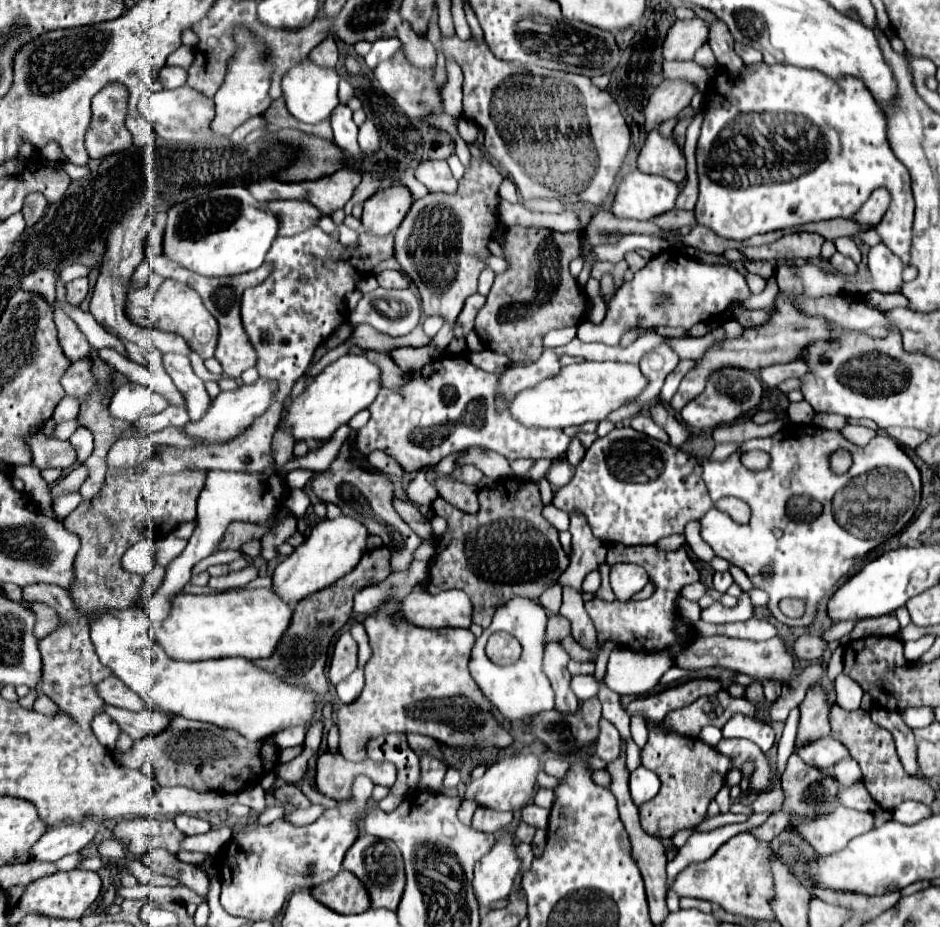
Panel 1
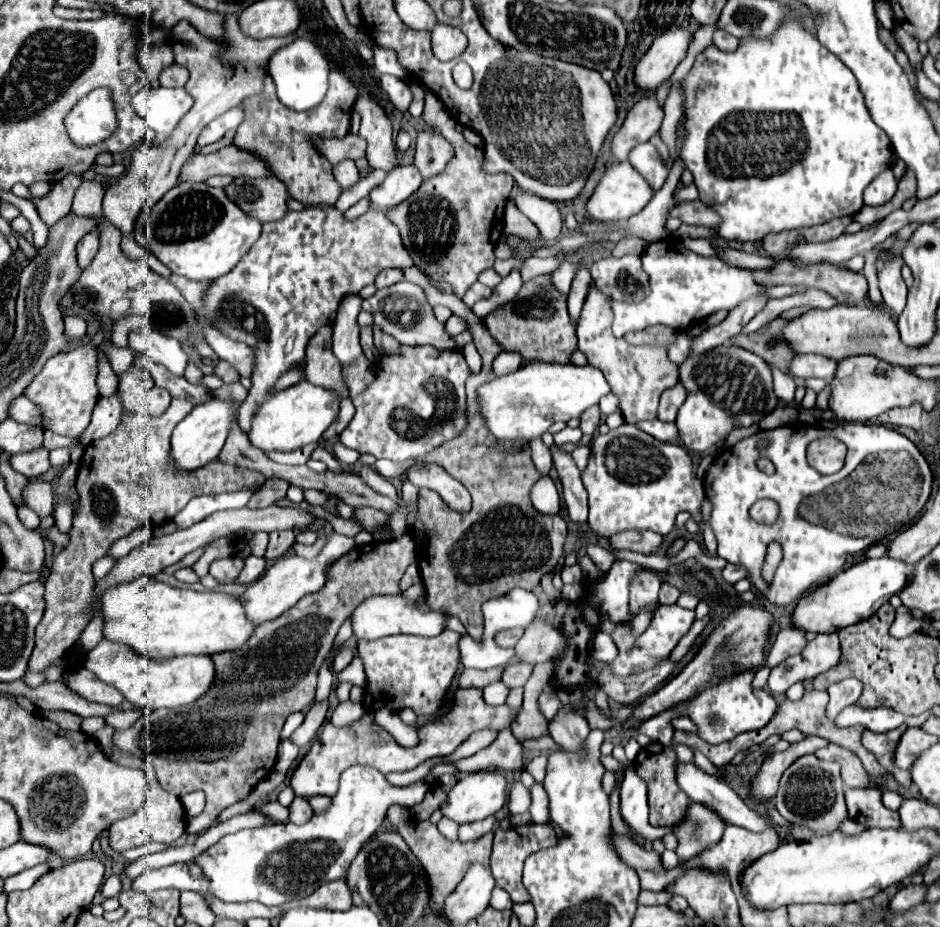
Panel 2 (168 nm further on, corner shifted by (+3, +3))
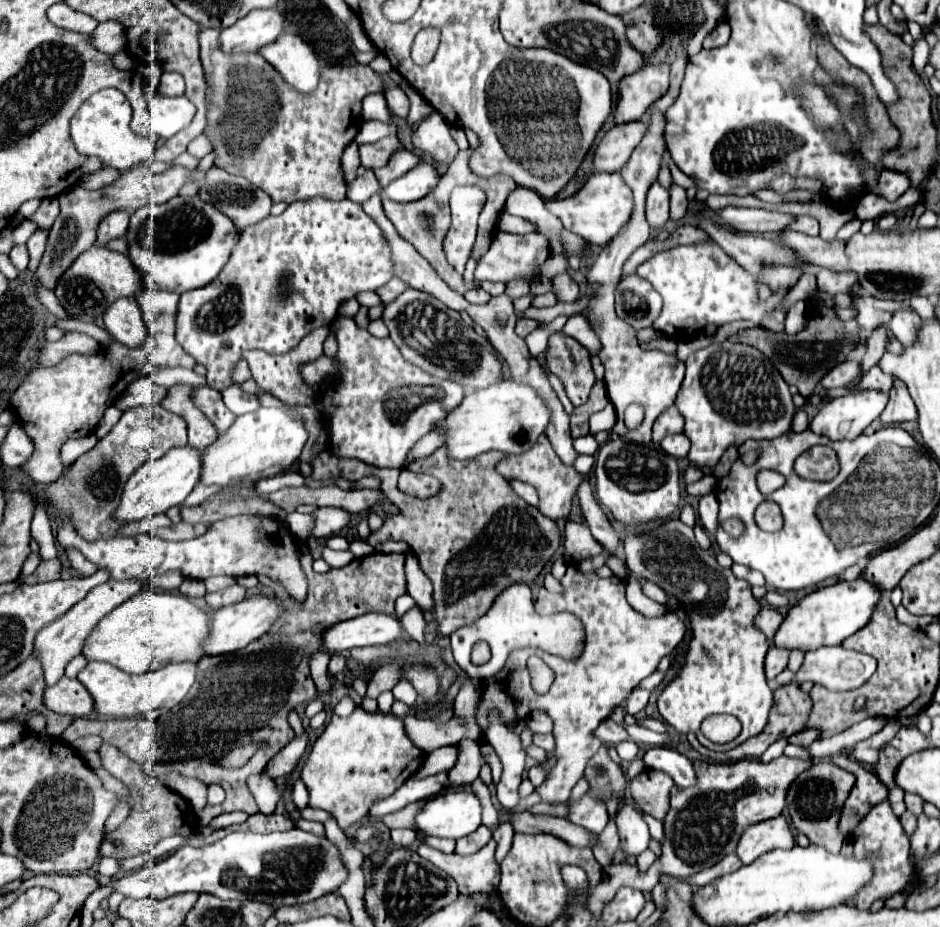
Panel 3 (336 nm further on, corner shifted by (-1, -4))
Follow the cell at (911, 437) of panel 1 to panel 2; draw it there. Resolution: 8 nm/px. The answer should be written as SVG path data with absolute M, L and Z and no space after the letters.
M906 407L906 409L888 411L878 417L878 423L894 425L894 427L910 427L914 431L920 431L922 429L922 411L920 411L920 407Z

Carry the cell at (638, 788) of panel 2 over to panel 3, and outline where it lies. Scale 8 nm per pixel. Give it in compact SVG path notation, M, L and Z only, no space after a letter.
M624 804L616 816L616 826L620 834L620 848L628 856L638 856L648 848L650 834L648 826L642 820L638 808L634 804Z

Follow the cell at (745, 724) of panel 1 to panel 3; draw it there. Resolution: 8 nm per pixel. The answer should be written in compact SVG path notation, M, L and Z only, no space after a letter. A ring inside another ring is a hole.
M664 520L652 530L628 528L624 532L624 560L634 576L650 580L668 596L674 596L690 620L686 662L658 696L662 718L682 734L688 734L688 730L694 732L702 746L718 752L732 750L760 734L768 722L768 710L772 708L772 690L764 676L764 656L770 644L754 626L760 602L752 596L750 584L736 578L732 570L722 568L712 548L702 550L694 540L692 528L680 520ZM714 714L736 716L742 724L738 738L724 746L714 746L706 740L700 732L700 724Z

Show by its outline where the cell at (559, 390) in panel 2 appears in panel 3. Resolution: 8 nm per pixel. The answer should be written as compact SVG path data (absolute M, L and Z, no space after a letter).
M504 380L490 388L472 392L432 430L444 430L444 448L450 460L476 458L478 454L498 450L504 454L522 454L530 450L536 438L546 430L550 412L544 400L530 386L520 386L512 380Z

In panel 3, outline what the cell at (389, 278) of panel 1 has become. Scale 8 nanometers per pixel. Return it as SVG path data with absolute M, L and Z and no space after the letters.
M392 278L392 280L386 282L384 286L380 286L380 290L376 290L376 294L380 296L380 300L382 300L384 304L388 304L388 302L392 302L392 298L400 296L406 288L408 288L408 284L400 282L400 278Z

